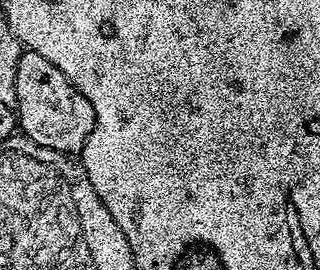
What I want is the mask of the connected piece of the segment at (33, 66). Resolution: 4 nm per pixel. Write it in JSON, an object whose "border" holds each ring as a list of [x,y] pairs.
{"border":[[[23,50],[20,61],[16,65],[16,127],[25,138],[36,141],[36,145],[44,145],[53,151],[71,157],[77,156],[94,128],[94,110],[84,97],[52,65],[52,61],[40,57],[40,53]]]}

